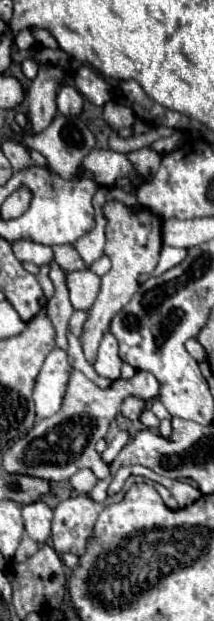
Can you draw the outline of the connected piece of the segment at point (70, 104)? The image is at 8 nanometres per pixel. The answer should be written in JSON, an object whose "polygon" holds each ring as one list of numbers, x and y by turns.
{"polygon":[[61,87,61,91,57,93,57,109,61,115,67,115,67,117,77,117,79,113,82,113,84,99,81,97,81,93,77,93,75,87]]}

